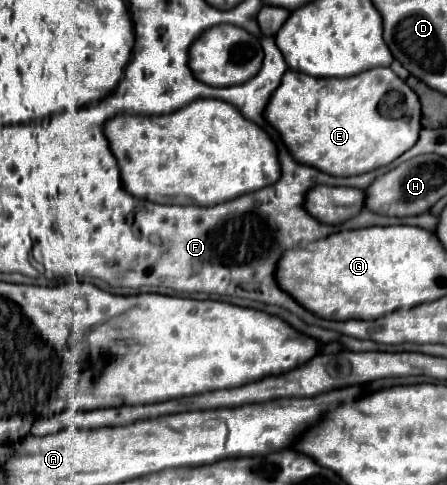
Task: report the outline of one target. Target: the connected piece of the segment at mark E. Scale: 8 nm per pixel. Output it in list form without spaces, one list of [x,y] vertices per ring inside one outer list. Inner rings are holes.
[[[372,68],[350,78],[314,78],[288,70],[282,78],[282,84],[274,90],[264,112],[264,118],[280,132],[288,152],[296,162],[314,166],[332,176],[358,176],[394,162],[418,142],[418,134],[422,130],[420,116],[422,112],[418,96],[390,68]],[[388,92],[400,92],[404,96],[404,118],[384,116],[380,112],[380,102]]]

